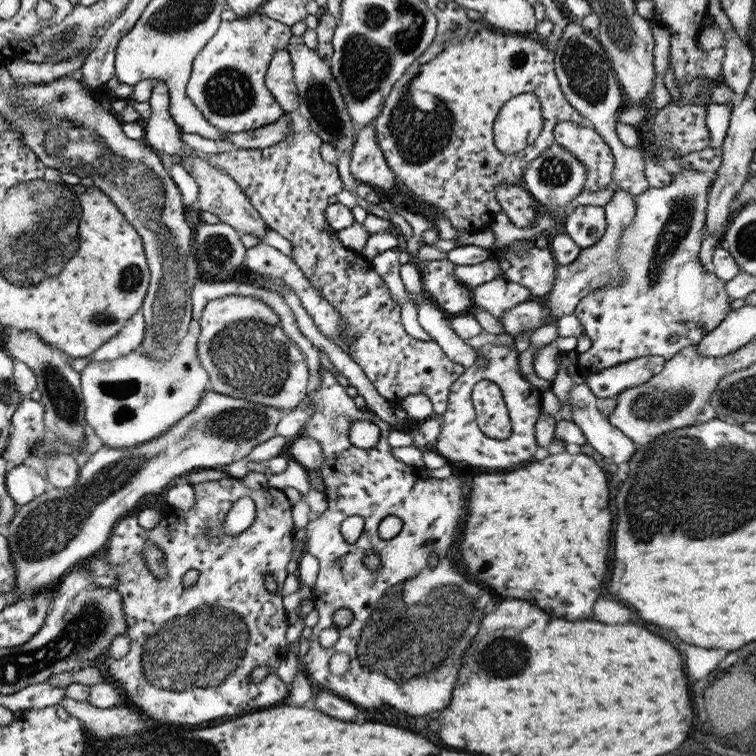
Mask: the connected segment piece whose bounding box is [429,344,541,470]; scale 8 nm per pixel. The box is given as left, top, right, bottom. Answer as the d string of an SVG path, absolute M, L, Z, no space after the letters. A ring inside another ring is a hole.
M484 344L479 348L475 348L475 351L477 351L477 357L485 359L487 364L481 370L475 364L463 369L463 373L451 383L439 436L429 448L447 461L466 462L477 468L483 467L486 470L489 470L489 468L499 468L499 470L503 470L503 468L505 470L507 468L517 468L517 466L529 462L531 456L537 450L534 430L535 421L537 421L537 417L541 413L541 398L536 395L539 391L519 372L519 364L517 362L517 355L519 354L513 345ZM481 380L494 382L499 387L503 402L505 402L508 410L511 436L503 439L501 442L483 434L476 424L472 396L474 395L476 383L479 383Z

